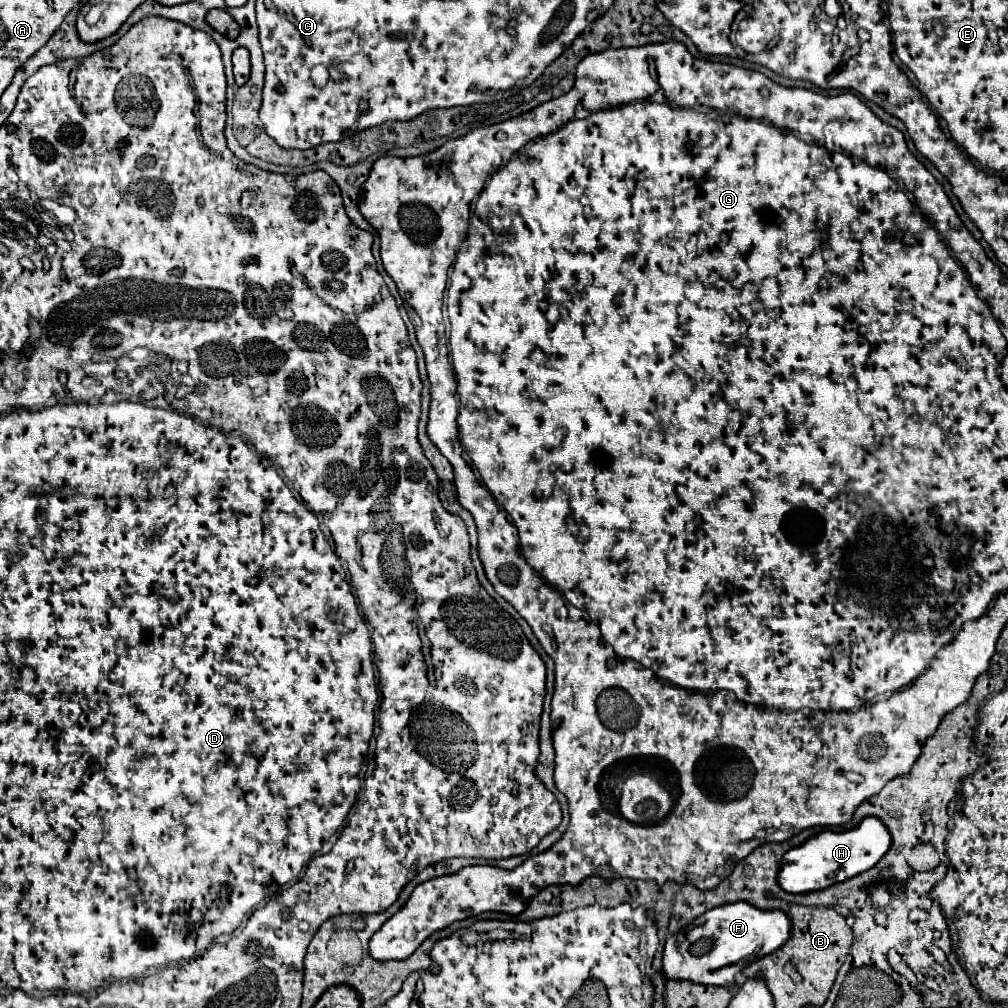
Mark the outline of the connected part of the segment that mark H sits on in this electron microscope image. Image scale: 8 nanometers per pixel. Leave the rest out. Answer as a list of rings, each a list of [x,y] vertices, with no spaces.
[[[865,816],[859,826],[847,832],[821,832],[801,846],[795,846],[783,856],[781,872],[777,876],[783,890],[791,894],[823,890],[835,882],[843,882],[855,874],[873,868],[891,848],[891,834],[875,816]]]

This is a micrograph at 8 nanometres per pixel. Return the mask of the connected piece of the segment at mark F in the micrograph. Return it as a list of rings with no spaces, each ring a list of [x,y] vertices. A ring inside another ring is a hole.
[[[733,902],[725,906],[717,906],[707,914],[695,918],[687,934],[683,930],[675,936],[669,936],[663,952],[663,974],[673,980],[691,980],[699,984],[725,986],[733,982],[733,974],[727,970],[729,966],[749,958],[757,946],[771,948],[767,952],[779,950],[785,940],[791,936],[791,922],[783,910],[757,910],[757,906],[749,906],[747,902]],[[699,938],[715,938],[715,946],[705,956],[693,956],[689,946]]]

